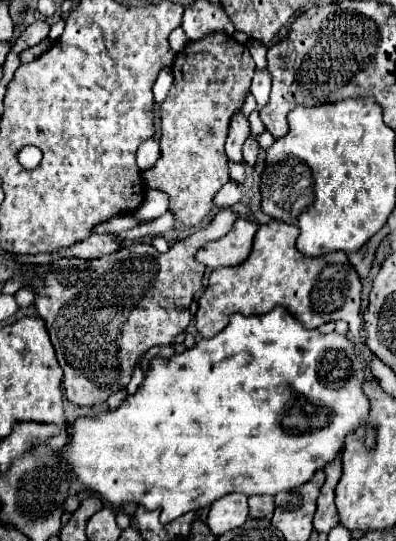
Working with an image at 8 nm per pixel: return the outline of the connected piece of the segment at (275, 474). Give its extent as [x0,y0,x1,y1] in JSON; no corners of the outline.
[59,307,369,525]

